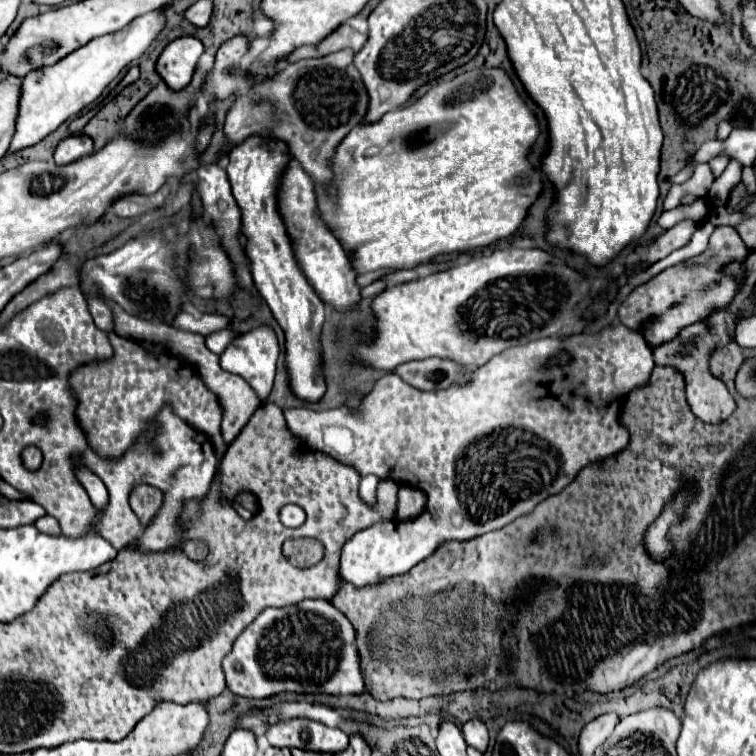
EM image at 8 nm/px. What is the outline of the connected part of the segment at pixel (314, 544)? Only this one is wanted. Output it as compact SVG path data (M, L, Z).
M292 538L292 540L286 540L282 548L282 554L286 556L286 560L290 560L290 564L298 568L308 568L320 562L322 558L320 552L322 552L322 544L312 538Z

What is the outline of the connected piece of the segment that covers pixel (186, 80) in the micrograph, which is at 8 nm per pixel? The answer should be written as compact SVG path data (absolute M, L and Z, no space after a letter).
M192 36L176 38L158 56L156 72L162 76L162 80L166 80L168 88L178 92L190 84L196 62L202 56L202 52L204 46L198 38Z

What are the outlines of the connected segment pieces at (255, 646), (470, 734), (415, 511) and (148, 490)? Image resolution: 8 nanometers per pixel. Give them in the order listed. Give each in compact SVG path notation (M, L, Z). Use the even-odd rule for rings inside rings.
M302 600L294 606L284 608L266 608L258 618L234 640L234 648L222 660L222 670L226 676L226 688L242 698L264 700L276 694L294 692L294 694L362 694L364 680L360 674L360 658L356 650L354 628L348 618L338 612L328 600Z
M478 718L466 722L462 726L462 734L464 734L464 740L466 740L468 746L480 750L482 754L486 752L486 748L488 748L488 730L486 730L484 722L480 722Z
M402 486L398 490L398 502L396 502L396 520L412 520L420 514L422 502L426 502L426 496L416 490Z
M138 484L132 492L130 492L130 506L134 510L134 514L148 524L152 520L152 516L158 512L158 506L162 504L162 492L154 486L148 484Z

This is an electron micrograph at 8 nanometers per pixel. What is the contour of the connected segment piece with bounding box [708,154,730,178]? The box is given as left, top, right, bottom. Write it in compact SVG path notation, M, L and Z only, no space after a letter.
M720 154L720 156L716 156L716 158L712 158L712 160L708 162L714 178L718 178L718 176L724 172L724 168L726 168L728 162L730 162L730 156L726 156L726 154Z

